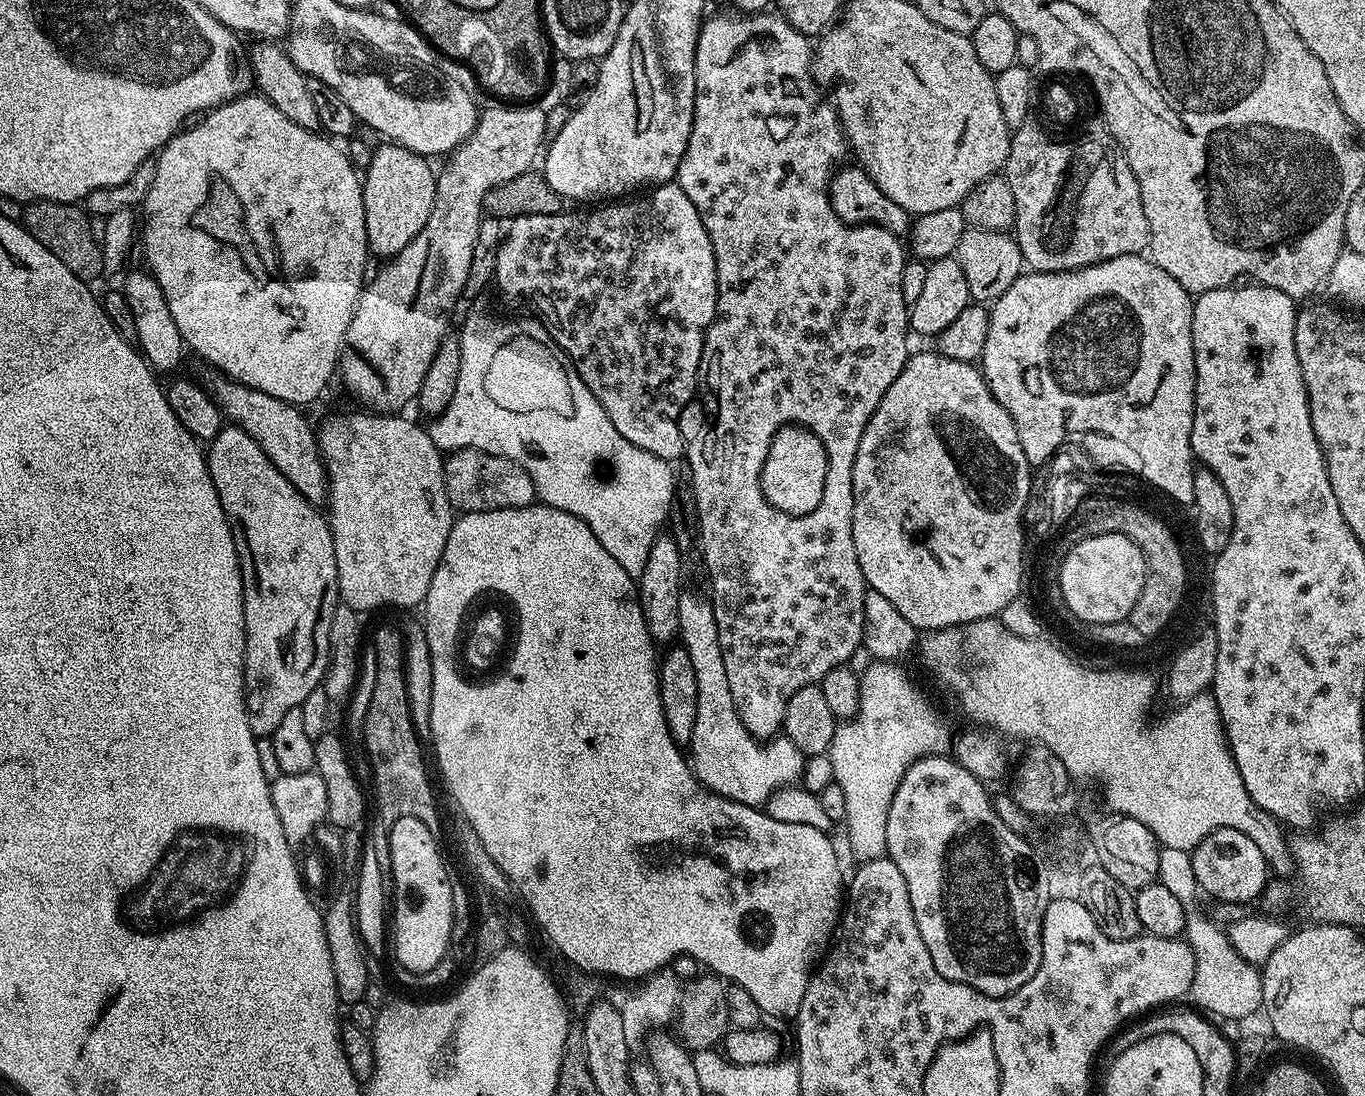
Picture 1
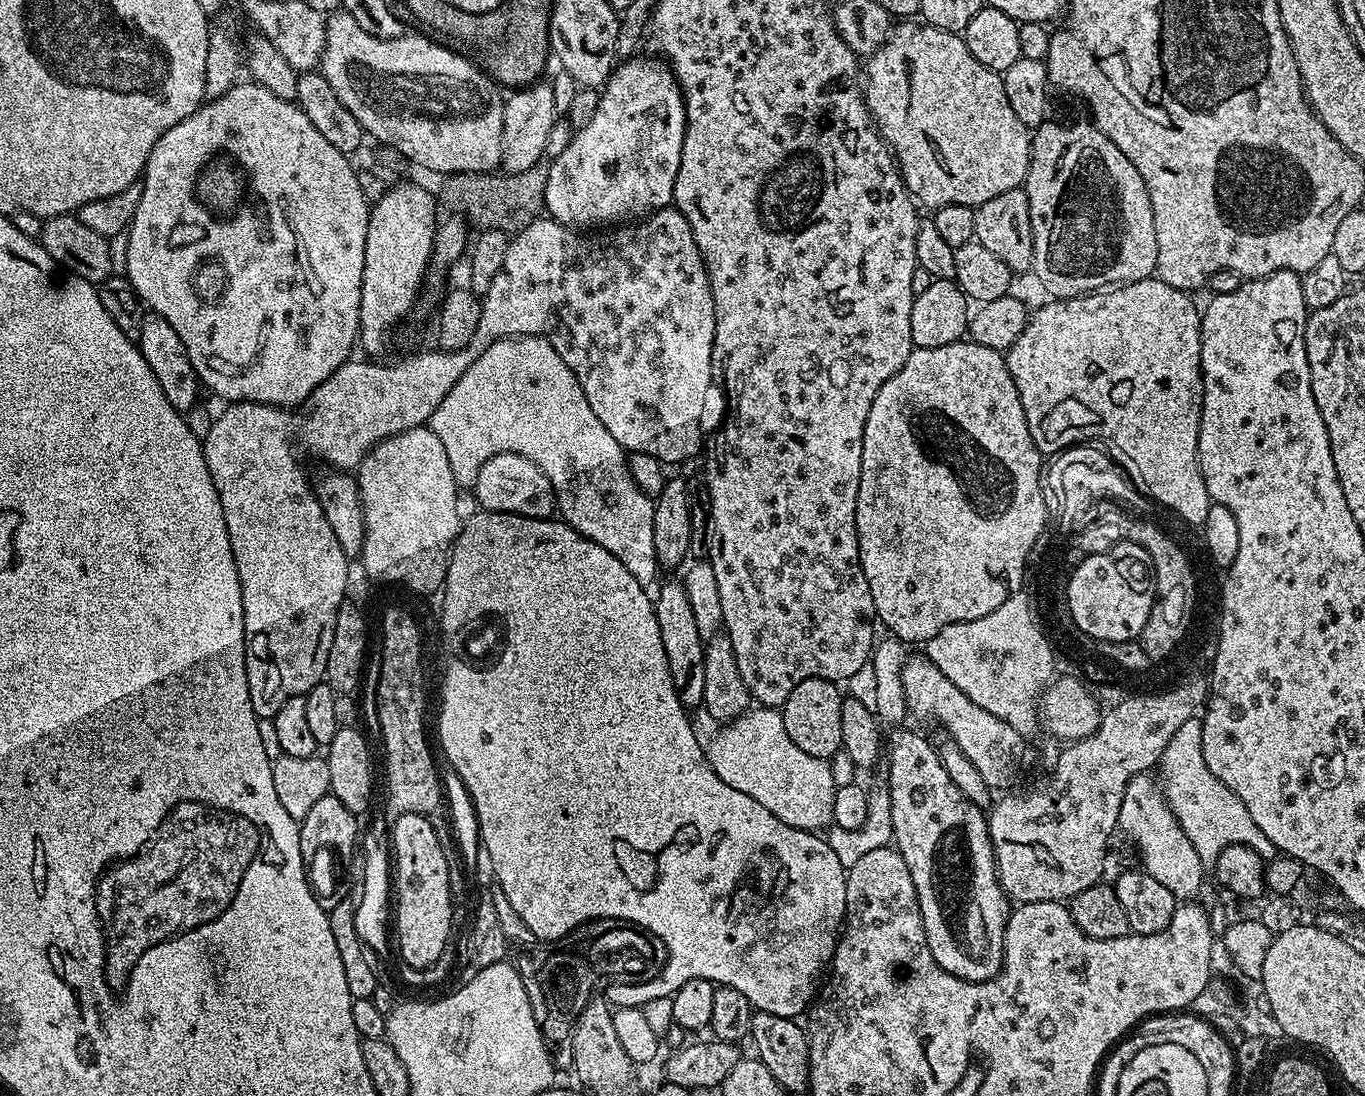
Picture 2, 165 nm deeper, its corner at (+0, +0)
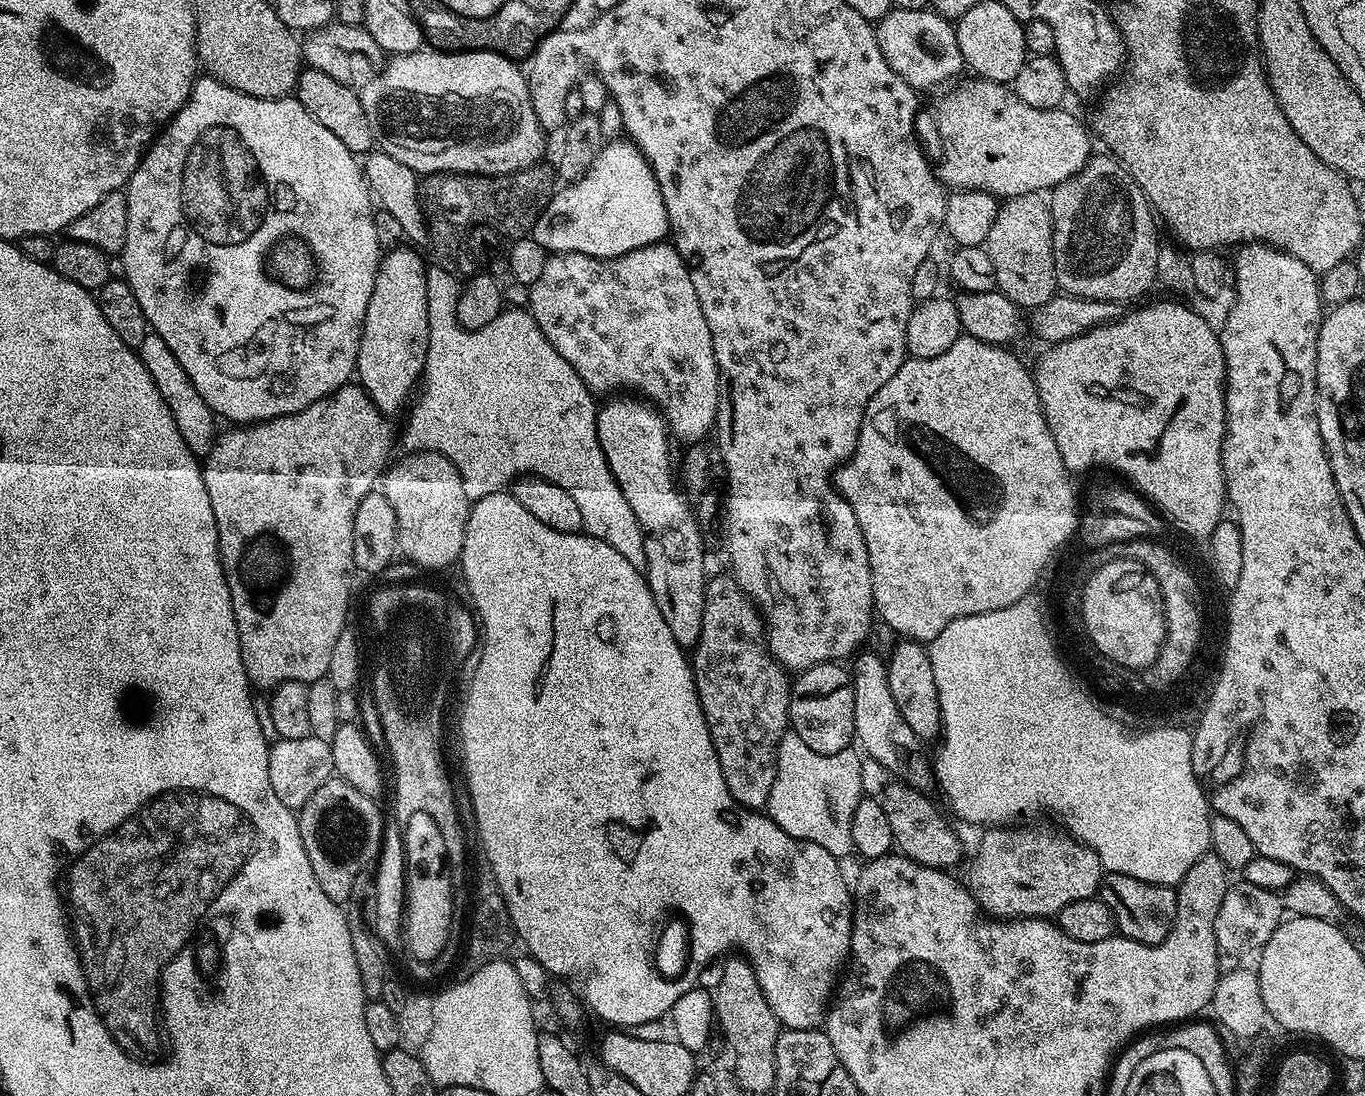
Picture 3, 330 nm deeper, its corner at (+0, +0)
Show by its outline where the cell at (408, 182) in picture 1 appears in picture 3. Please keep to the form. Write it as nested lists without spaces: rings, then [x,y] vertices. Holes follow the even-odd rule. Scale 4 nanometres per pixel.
[[[407,247],[383,253],[374,278],[374,294],[370,294],[370,306],[366,306],[356,359],[355,375],[360,387],[372,399],[377,410],[385,414],[393,414],[404,403],[409,403],[418,381],[424,375],[430,338],[426,302],[428,268],[423,258],[416,253],[419,251],[415,247]]]

